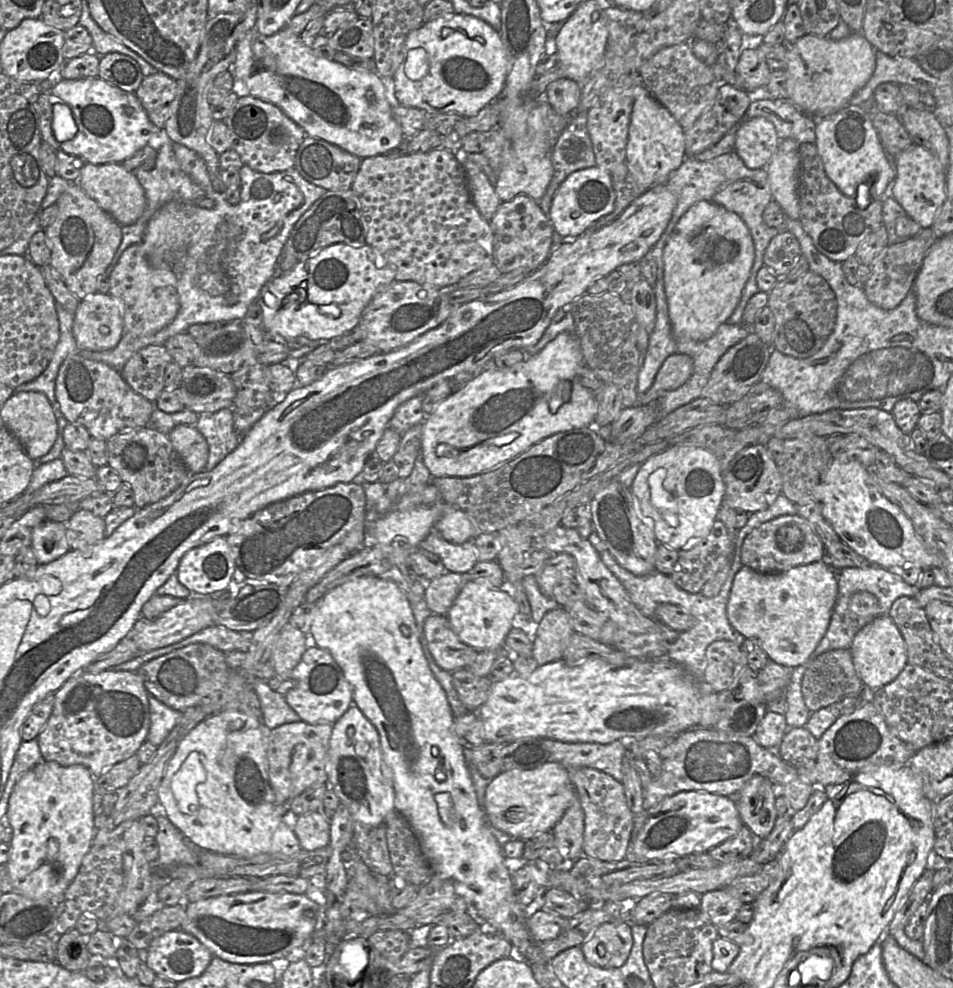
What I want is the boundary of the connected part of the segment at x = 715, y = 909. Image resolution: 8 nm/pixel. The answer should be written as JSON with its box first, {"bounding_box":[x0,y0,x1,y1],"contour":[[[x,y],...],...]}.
{"bounding_box":[700,889,743,927],"contour":[[[725,889],[707,892],[701,895],[700,909],[715,927],[736,920],[743,903]]]}

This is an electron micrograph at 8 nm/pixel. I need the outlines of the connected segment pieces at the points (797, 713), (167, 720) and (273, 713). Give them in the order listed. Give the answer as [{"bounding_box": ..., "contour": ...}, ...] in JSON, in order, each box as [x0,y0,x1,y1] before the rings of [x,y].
[{"bounding_box":[783,662,810,728],"contour":[[[807,662],[792,669],[790,682],[786,688],[787,710],[783,716],[792,728],[804,727],[810,715],[802,694],[802,679],[806,667]]]},{"bounding_box":[146,693,183,747],"contour":[[[148,693],[150,727],[146,741],[158,747],[180,721],[183,713],[171,709]]]},{"bounding_box":[252,678,299,730],"contour":[[[253,678],[252,684],[260,701],[263,724],[273,730],[283,724],[299,722],[298,714],[287,704],[285,696],[272,691],[267,681]]]}]

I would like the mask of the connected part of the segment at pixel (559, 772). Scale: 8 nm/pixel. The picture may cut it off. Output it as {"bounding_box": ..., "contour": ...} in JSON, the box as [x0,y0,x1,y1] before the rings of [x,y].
{"bounding_box":[485,762,576,841],"contour":[[[546,762],[530,770],[503,771],[493,777],[485,793],[485,820],[515,839],[523,841],[550,831],[576,797],[568,769],[557,762]]]}

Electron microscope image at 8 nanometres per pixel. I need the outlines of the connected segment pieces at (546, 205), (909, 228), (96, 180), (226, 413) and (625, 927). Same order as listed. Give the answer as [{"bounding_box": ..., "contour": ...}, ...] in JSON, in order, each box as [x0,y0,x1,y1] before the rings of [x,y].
[{"bounding_box":[538,111,596,217],"contour":[[[587,111],[576,112],[559,135],[552,149],[552,166],[553,176],[547,186],[545,194],[538,201],[542,211],[548,217],[553,196],[566,177],[577,170],[596,166],[593,146],[587,129]]]},{"bounding_box":[882,196,922,245],"contour":[[[886,196],[882,201],[882,217],[888,245],[904,242],[922,229],[892,196]]]},{"bounding_box":[78,163,146,226],"contour":[[[84,163],[78,184],[104,211],[110,214],[121,226],[134,224],[143,214],[146,207],[145,192],[132,171],[128,171],[121,163],[92,164]]]},{"bounding_box":[195,408,240,471],"contour":[[[231,408],[199,414],[195,427],[204,436],[209,447],[205,471],[216,467],[240,442],[239,434],[234,428]]]},{"bounding_box":[581,921,633,969],"contour":[[[617,921],[601,924],[581,945],[586,961],[608,969],[624,965],[633,945],[631,925]]]}]

